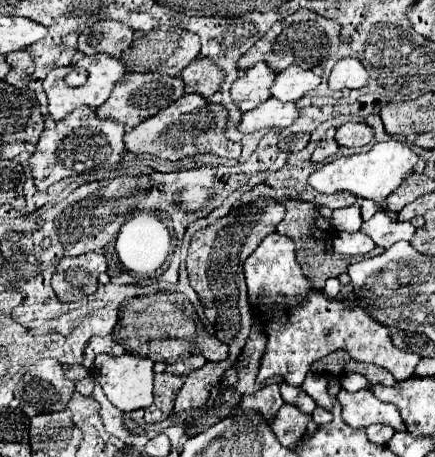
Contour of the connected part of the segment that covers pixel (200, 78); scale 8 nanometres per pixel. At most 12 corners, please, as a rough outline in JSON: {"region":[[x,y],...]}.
{"region":[[199,57],[181,71],[187,93],[211,97],[225,75]]}

